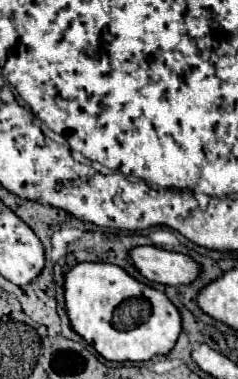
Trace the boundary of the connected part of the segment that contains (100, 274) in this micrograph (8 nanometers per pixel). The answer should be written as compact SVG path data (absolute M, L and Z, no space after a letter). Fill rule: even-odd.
M79 263L65 275L65 305L71 327L95 347L107 361L149 361L155 355L167 355L181 333L181 313L165 293L133 279L125 269L113 263Z

